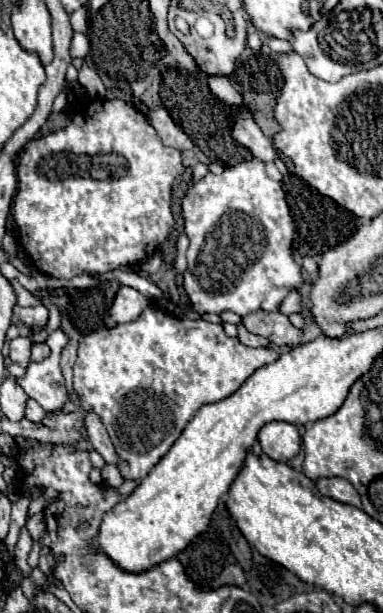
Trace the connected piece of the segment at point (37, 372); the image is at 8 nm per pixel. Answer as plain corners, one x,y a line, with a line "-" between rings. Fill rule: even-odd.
56,329
56,335
50,335
46,341
52,349
50,357
40,363
30,363
26,375
18,381
28,397
36,399
46,411
58,411
68,401
68,389
64,385
64,377
60,371
60,351
68,343
64,331

